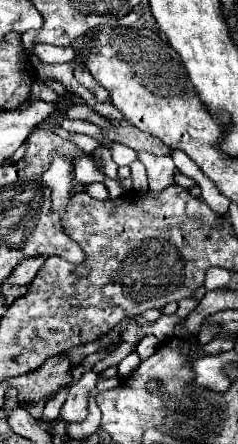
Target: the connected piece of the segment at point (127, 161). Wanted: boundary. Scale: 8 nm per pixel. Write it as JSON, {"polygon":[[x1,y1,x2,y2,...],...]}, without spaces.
{"polygon":[[115,143,109,149,111,150,113,161,119,167,129,166,132,162,138,160,137,152,125,145]]}

